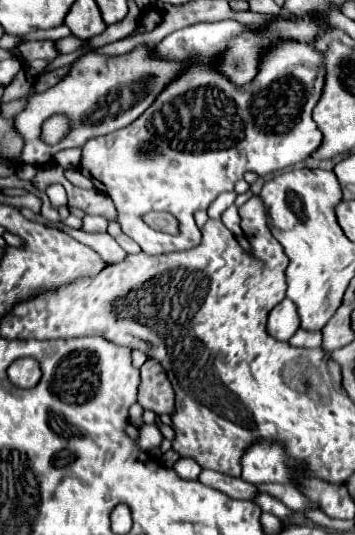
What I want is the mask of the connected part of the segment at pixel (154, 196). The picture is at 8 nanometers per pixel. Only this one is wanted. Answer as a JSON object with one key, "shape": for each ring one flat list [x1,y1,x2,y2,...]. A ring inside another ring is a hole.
{"shape":[[225,19,195,23,167,35,155,47,155,55,165,57,173,63,181,63,185,71,181,71,181,75,177,75,169,85,165,85,155,103,131,125,111,133,111,137,89,139,93,143,85,143,83,147,79,171,93,181,95,189,111,195,119,211,121,231,129,235,147,255,165,255,197,247,201,243,201,231,195,225,195,211,207,209,223,191,233,191,235,181,243,179,245,171,253,171,257,175,281,171,307,159,309,153,321,143,321,131,317,129,311,113,321,99,325,85,325,55,311,43,293,39,281,39,273,43,269,49,263,51,253,83,247,83,243,87,237,87,223,73,217,71,217,63,227,51,229,41,247,31,253,33,253,29,259,31,261,25,245,25,233,19],[147,211,167,211,175,215,175,219,179,221,179,233,169,235,147,227,139,219]]}

